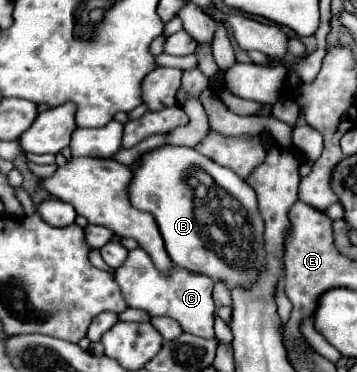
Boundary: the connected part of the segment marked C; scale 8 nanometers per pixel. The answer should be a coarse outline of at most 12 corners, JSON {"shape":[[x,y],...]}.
{"shape":[[142,248],[114,280],[130,308],[214,338],[212,278],[162,276]]}

